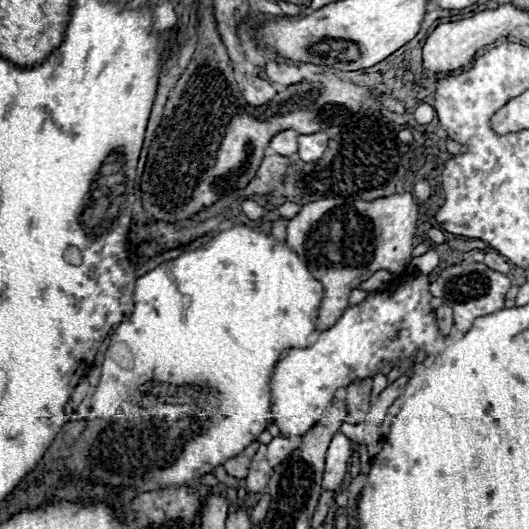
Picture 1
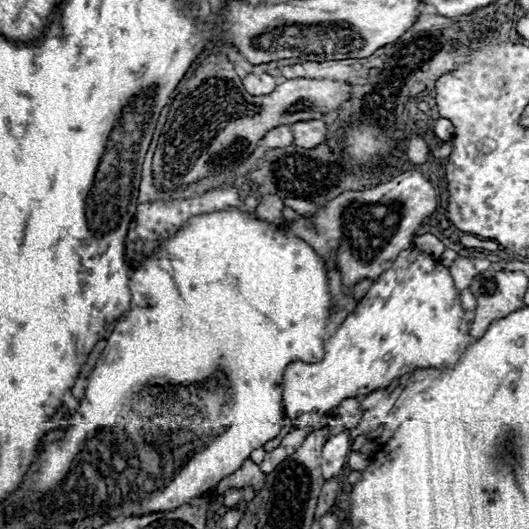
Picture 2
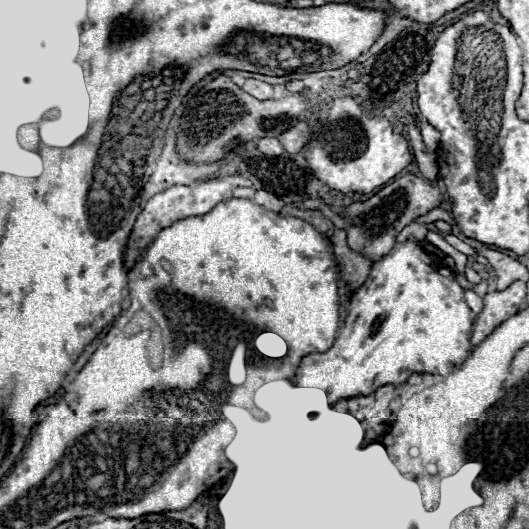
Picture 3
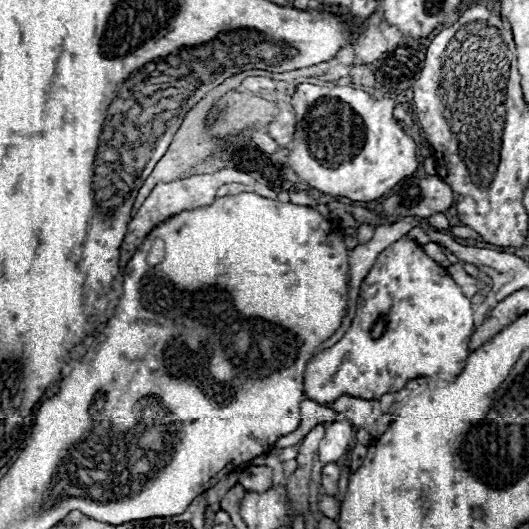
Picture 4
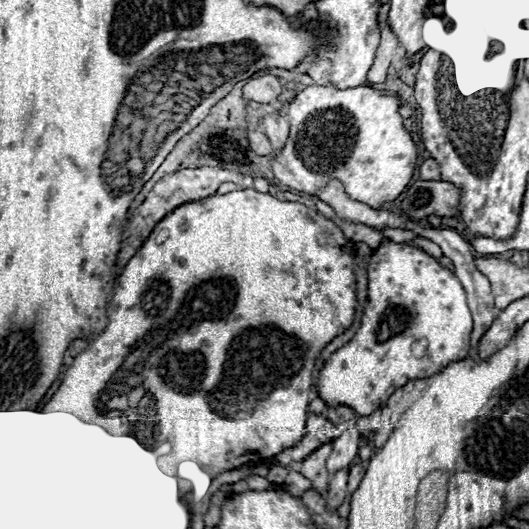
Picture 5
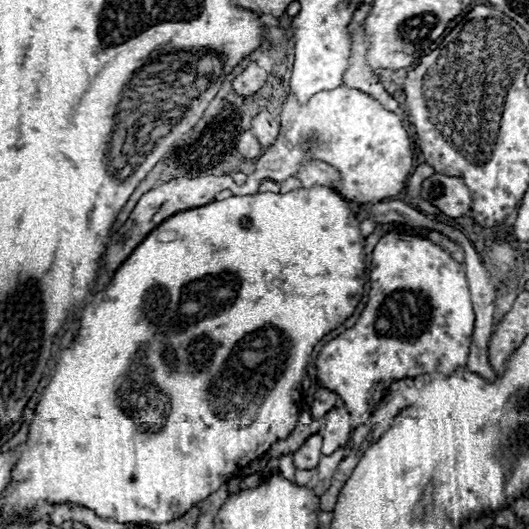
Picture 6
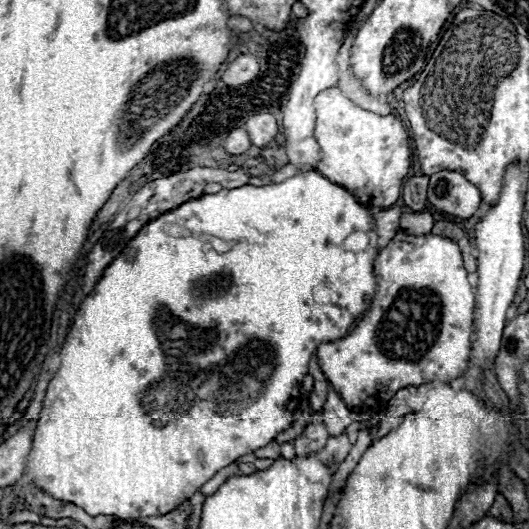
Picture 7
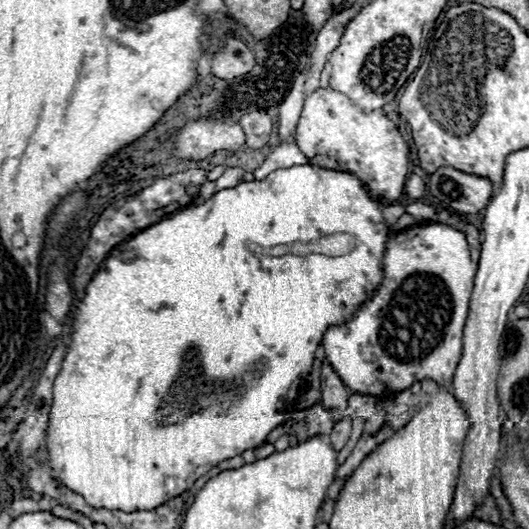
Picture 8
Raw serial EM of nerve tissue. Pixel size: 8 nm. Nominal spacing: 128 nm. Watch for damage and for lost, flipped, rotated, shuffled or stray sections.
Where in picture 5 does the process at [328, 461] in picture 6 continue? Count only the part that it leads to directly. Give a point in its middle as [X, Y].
[338, 487]

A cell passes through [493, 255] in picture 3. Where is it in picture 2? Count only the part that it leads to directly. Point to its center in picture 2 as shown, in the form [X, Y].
[510, 266]

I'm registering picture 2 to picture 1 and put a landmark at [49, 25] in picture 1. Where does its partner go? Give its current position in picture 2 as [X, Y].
[53, 15]

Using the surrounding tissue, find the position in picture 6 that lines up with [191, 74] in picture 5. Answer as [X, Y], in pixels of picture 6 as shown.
[189, 71]

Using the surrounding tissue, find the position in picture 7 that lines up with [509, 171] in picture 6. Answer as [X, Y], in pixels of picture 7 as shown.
[507, 169]

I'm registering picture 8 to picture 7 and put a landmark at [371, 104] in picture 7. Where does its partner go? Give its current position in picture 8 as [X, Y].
[366, 99]

